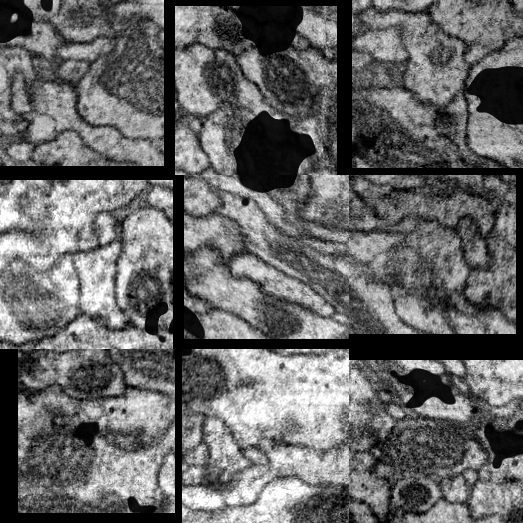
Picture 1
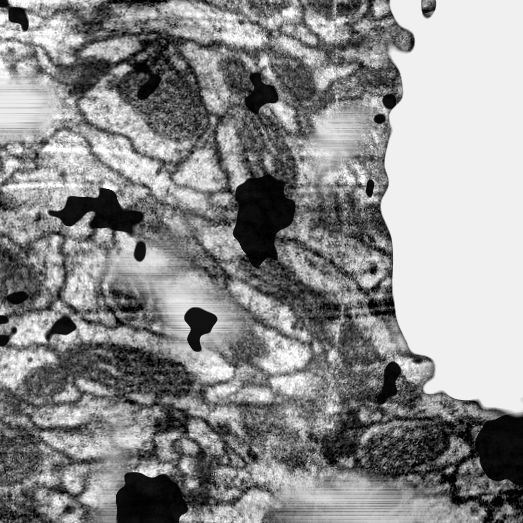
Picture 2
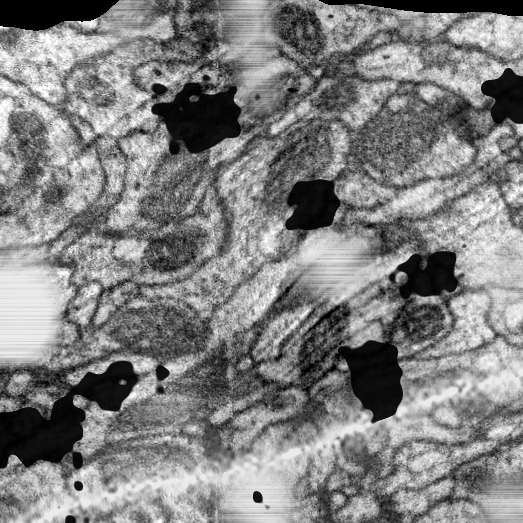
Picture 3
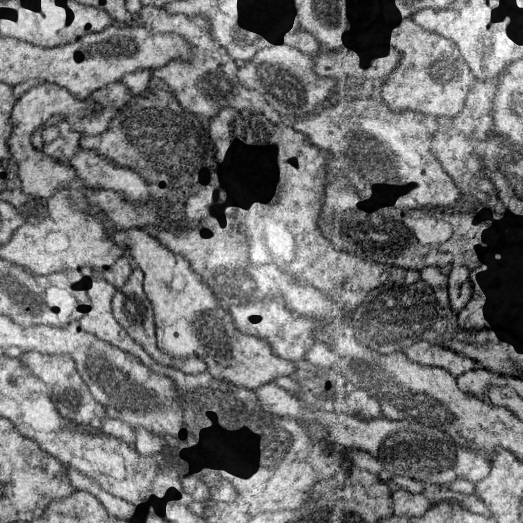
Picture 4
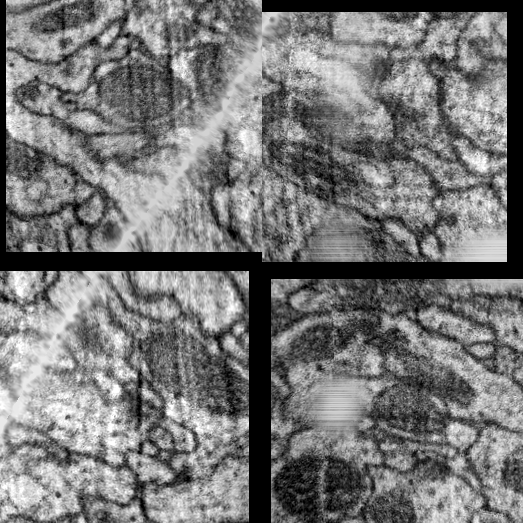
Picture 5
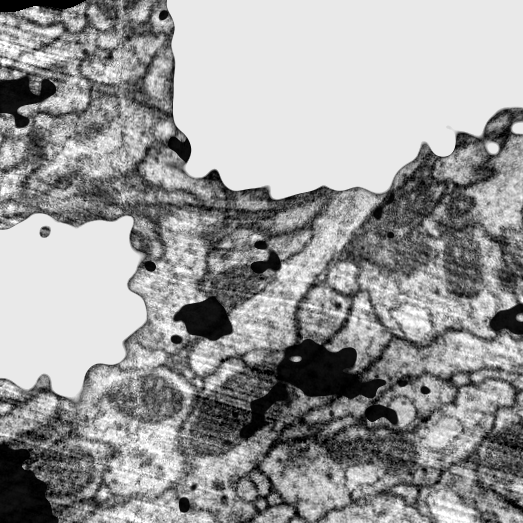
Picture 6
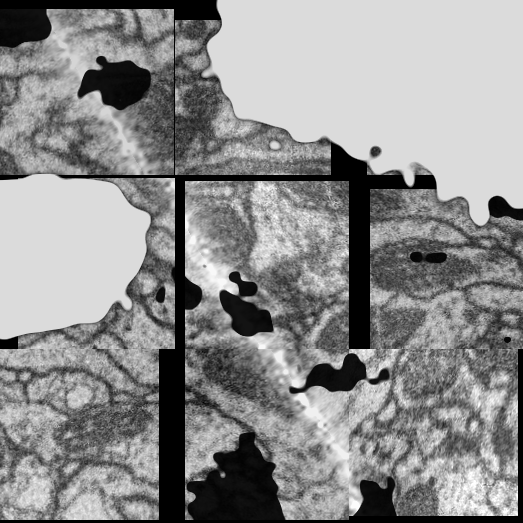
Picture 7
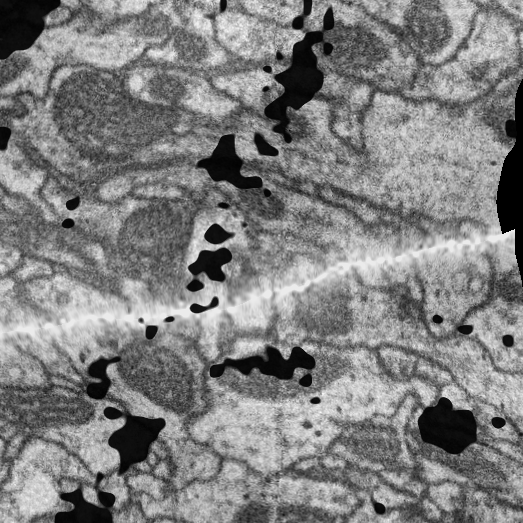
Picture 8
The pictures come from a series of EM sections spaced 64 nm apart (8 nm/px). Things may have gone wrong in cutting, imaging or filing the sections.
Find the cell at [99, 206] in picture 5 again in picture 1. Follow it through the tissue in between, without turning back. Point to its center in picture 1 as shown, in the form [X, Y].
[107, 226]

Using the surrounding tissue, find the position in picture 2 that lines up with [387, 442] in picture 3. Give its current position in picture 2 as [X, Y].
[130, 416]

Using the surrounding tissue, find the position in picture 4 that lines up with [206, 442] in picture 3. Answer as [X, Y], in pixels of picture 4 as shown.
[366, 431]

